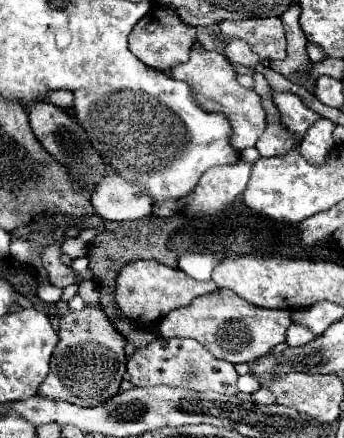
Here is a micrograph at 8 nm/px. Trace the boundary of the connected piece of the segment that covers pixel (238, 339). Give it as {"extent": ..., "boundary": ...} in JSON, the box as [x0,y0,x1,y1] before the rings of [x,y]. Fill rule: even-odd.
{"extent":[161,288,291,364],"boundary":[[[217,288],[215,292],[197,298],[183,310],[173,310],[161,320],[161,338],[193,338],[203,344],[215,358],[231,364],[251,364],[261,356],[267,356],[277,344],[285,342],[285,332],[291,326],[289,310],[267,310],[253,306],[239,298],[233,290]]]}

